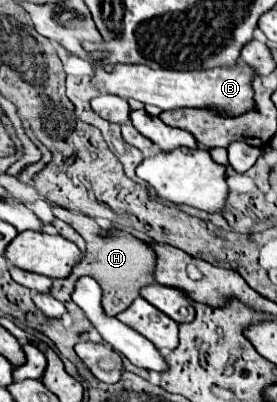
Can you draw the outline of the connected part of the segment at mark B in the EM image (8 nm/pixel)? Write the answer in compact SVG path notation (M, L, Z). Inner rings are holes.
M97 62L93 66L91 84L95 88L103 88L107 94L113 94L125 100L135 98L143 104L159 106L161 110L211 106L211 108L217 108L221 114L243 114L245 110L253 106L251 76L253 76L253 70L243 64L231 66L231 68L211 68L211 70L191 70L191 72L153 70L141 64L113 64L111 72L107 72L105 66Z

